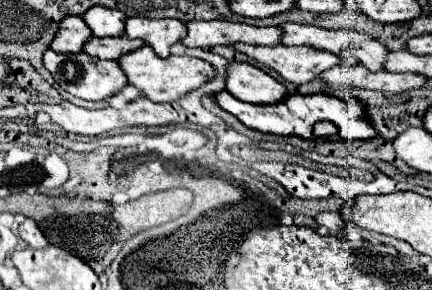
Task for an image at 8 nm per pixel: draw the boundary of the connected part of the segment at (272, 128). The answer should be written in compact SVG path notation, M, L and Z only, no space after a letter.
M229 92L217 94L215 100L223 110L227 110L235 118L239 118L245 126L259 130L259 132L267 132L267 134L299 136L299 138L315 140L315 134L313 134L315 124L333 122L337 126L337 134L335 134L337 140L371 140L371 138L379 136L379 132L375 132L375 128L371 128L371 120L367 118L365 106L359 104L359 100L339 100L329 94L311 94L311 96L291 94L289 98L285 98L279 104L249 104L249 102L237 100Z

